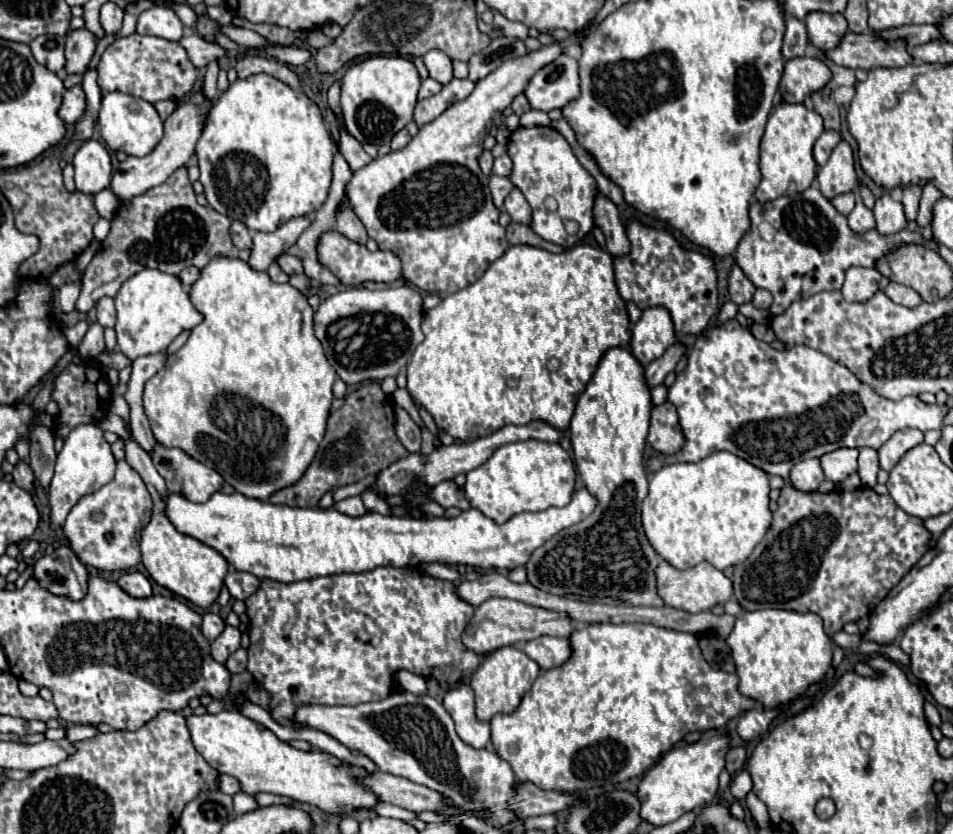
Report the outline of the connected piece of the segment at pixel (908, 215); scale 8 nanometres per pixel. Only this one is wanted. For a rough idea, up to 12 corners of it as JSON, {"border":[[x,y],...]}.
{"border":[[921,187],[903,191],[905,219],[915,221]]}

